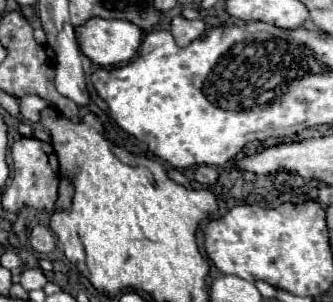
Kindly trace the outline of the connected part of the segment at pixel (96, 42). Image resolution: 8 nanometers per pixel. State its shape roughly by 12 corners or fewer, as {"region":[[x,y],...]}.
{"region":[[91,18],[75,28],[97,66],[129,62],[143,38],[129,20]]}

